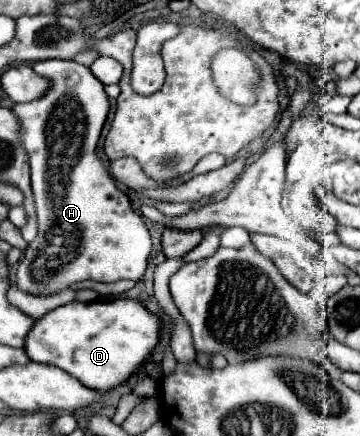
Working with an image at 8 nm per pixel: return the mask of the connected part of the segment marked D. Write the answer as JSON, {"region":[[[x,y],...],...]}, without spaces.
{"region":[[[112,298],[96,302],[68,302],[34,322],[26,336],[24,350],[32,362],[44,360],[78,378],[86,388],[110,390],[124,382],[158,342],[160,322],[140,302]]]}

